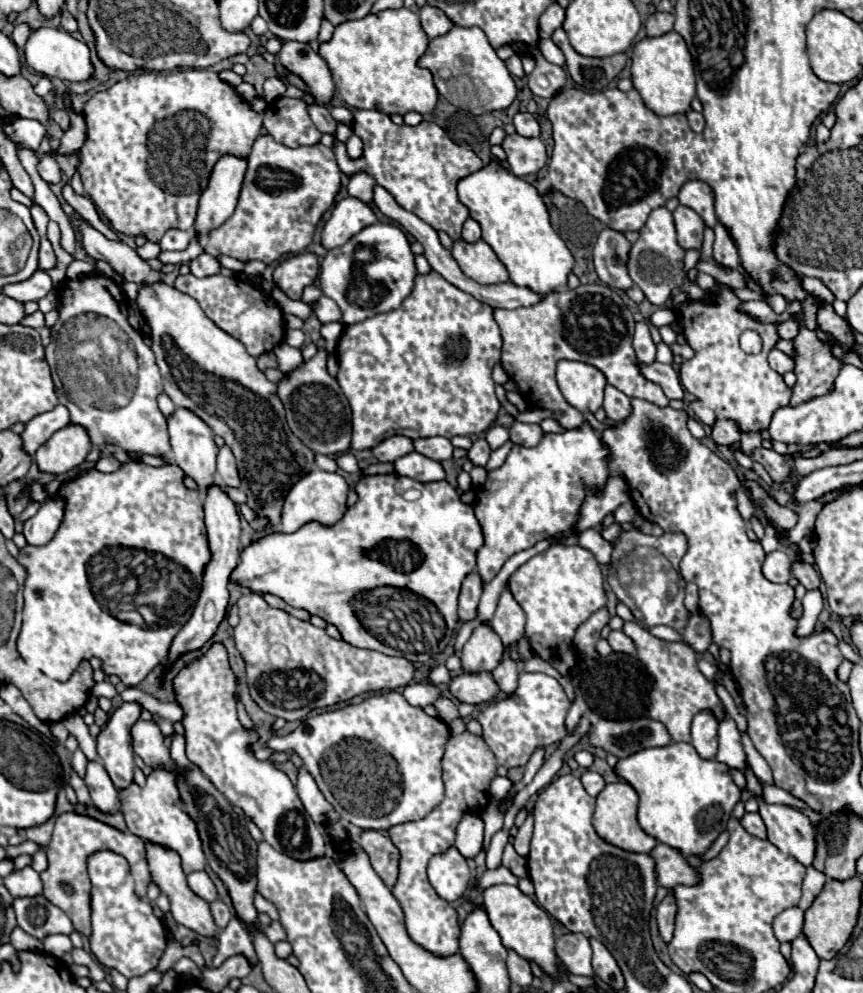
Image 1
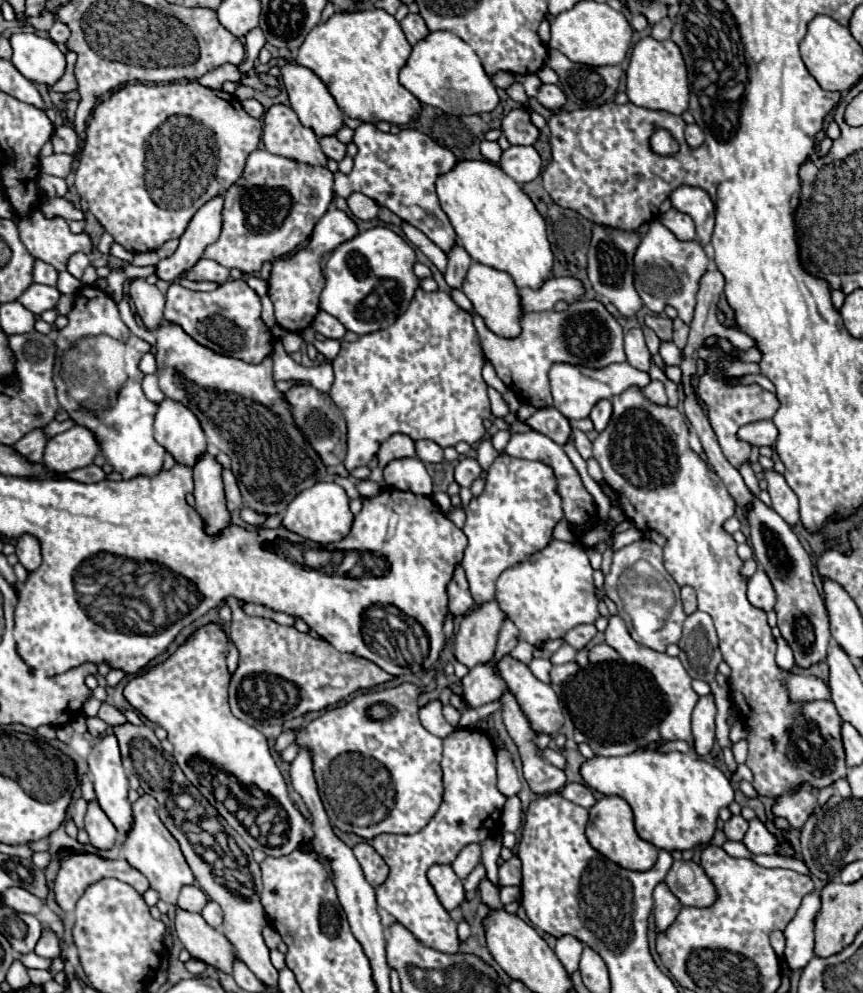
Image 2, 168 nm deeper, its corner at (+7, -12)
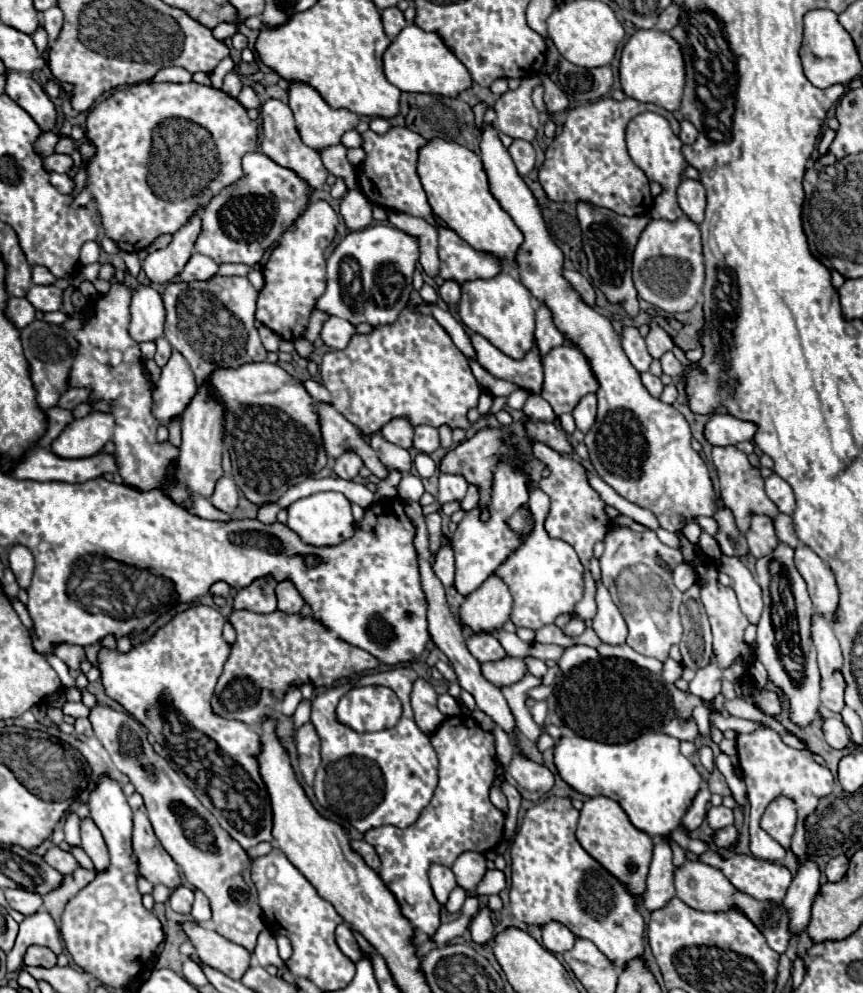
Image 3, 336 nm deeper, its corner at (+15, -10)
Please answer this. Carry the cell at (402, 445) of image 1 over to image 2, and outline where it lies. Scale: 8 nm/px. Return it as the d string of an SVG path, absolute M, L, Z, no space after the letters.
M395 433L381 445L377 459L379 459L379 465L385 467L385 463L389 463L393 459L413 457L413 455L415 455L415 441L403 433Z

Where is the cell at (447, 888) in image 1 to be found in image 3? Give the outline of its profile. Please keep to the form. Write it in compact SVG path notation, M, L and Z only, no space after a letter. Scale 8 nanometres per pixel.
M433 865L429 869L429 881L431 881L431 887L433 887L435 899L441 905L445 905L447 899L449 899L449 893L457 887L453 871L449 867L443 867L443 865Z

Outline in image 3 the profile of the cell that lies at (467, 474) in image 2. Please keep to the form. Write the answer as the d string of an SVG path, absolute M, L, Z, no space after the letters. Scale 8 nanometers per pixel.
M441 473L439 475L439 495L437 499L441 503L447 501L461 501L467 493L467 481L461 475L453 475L453 473Z

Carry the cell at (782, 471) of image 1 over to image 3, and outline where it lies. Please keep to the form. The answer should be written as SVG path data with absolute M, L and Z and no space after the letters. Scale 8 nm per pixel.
M777 473L765 479L765 493L767 497L777 505L777 509L785 515L791 515L795 511L795 497L787 481L783 481Z

